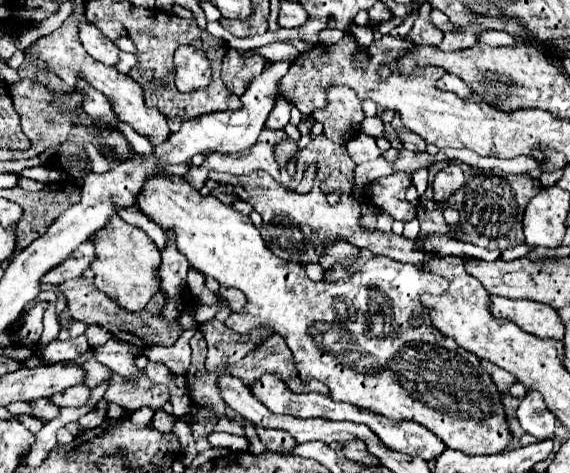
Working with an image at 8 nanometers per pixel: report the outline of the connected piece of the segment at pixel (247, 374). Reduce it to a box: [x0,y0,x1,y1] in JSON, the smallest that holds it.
[238,333,298,387]

